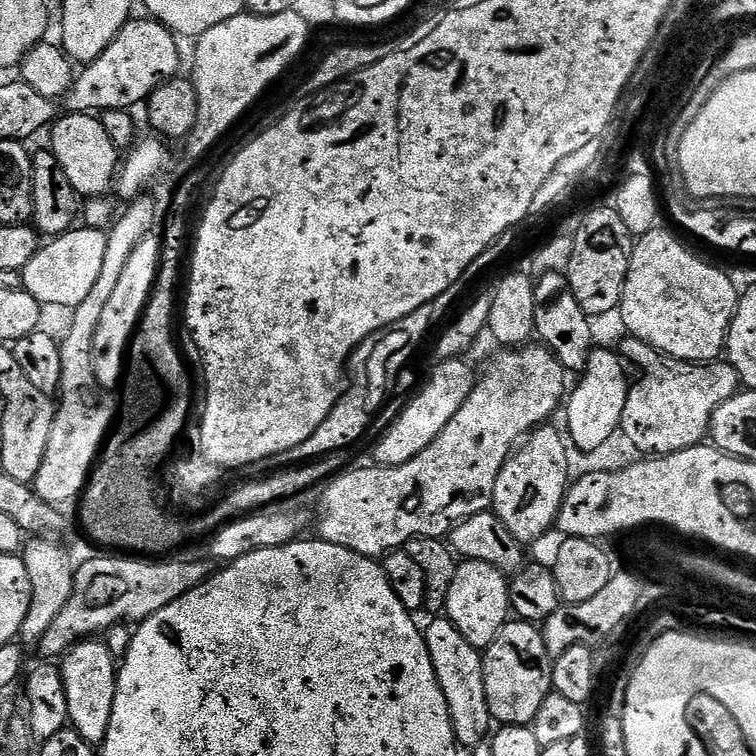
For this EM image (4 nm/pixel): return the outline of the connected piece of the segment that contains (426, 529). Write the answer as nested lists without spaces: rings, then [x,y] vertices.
[[[517,346],[511,350],[500,350],[500,353],[498,353],[481,372],[478,372],[472,389],[466,398],[466,402],[462,402],[458,414],[454,414],[454,418],[450,418],[450,422],[444,427],[442,434],[438,434],[438,438],[434,438],[434,442],[430,442],[430,446],[426,446],[426,450],[422,450],[422,454],[410,458],[410,462],[406,462],[402,466],[394,466],[393,468],[371,466],[372,468],[354,469],[355,467],[353,467],[351,470],[345,470],[339,473],[335,478],[329,479],[327,483],[323,485],[322,491],[324,491],[324,493],[321,494],[320,501],[316,504],[315,535],[319,537],[319,539],[330,542],[334,546],[342,546],[346,550],[356,552],[359,556],[380,558],[393,550],[403,549],[406,541],[413,540],[419,536],[447,537],[455,524],[460,524],[466,518],[470,518],[479,512],[489,511],[492,502],[494,482],[498,478],[502,466],[508,461],[509,456],[512,455],[514,445],[517,442],[523,441],[533,430],[547,425],[549,421],[551,421],[548,419],[555,414],[556,407],[561,407],[562,401],[566,396],[566,388],[564,392],[566,369],[552,356],[552,353],[549,352],[547,348],[543,346],[537,346],[537,348],[532,347],[533,346]]]

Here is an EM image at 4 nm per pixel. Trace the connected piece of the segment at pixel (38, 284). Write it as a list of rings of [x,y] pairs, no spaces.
[[[76,226],[62,235],[41,243],[40,248],[26,262],[24,273],[25,292],[29,292],[42,306],[52,308],[77,308],[89,296],[90,290],[102,274],[102,262],[106,259],[108,232],[102,228]]]

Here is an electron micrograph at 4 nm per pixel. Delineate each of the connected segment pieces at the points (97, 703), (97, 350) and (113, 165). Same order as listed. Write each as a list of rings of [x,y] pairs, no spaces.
[[[96,638],[80,641],[68,649],[62,660],[68,724],[86,742],[93,746],[104,743],[106,730],[110,730],[110,714],[114,710],[118,661],[111,656],[104,642]]]
[[[153,234],[142,238],[138,246],[134,246],[134,254],[130,254],[130,262],[126,262],[126,270],[122,270],[122,278],[114,294],[106,302],[106,311],[102,313],[102,322],[98,326],[98,334],[94,342],[94,374],[96,383],[101,389],[108,390],[121,383],[126,371],[126,357],[132,342],[132,337],[139,325],[144,308],[148,304],[148,297],[156,287],[156,273],[160,271],[160,254],[162,240],[159,235]]]
[[[65,113],[51,125],[49,134],[50,151],[58,159],[58,164],[62,166],[76,194],[82,198],[103,197],[106,194],[104,192],[111,189],[120,165],[119,149],[113,146],[110,136],[106,134],[103,121],[91,113]]]

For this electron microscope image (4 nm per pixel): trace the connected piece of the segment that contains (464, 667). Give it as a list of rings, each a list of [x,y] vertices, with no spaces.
[[[432,618],[423,629],[424,641],[430,650],[430,662],[434,662],[436,681],[446,694],[446,706],[450,710],[450,722],[454,726],[456,743],[461,749],[471,750],[485,743],[494,728],[490,706],[486,702],[484,658],[481,649],[470,646],[466,638],[447,618]]]

